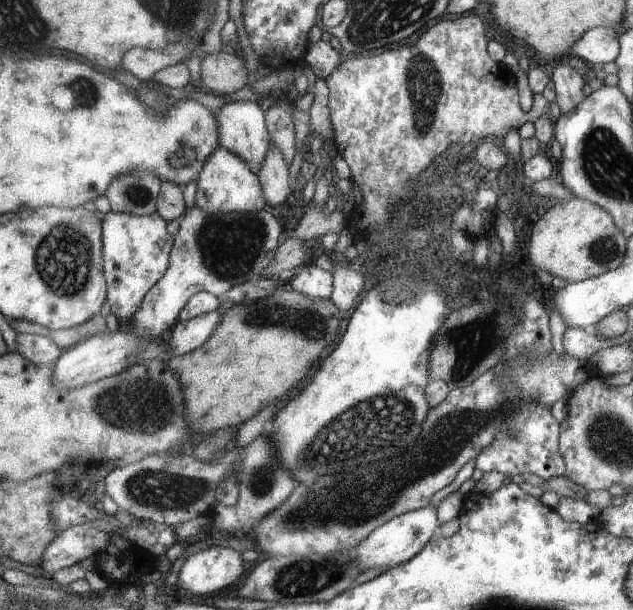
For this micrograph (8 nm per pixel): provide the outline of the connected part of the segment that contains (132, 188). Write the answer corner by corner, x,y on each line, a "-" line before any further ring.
135,167
115,175
104,195
113,211
145,216
156,211
161,183
155,171

